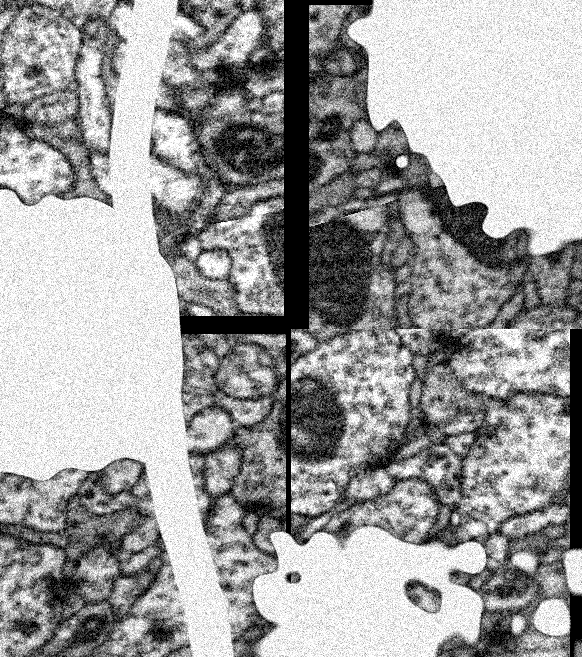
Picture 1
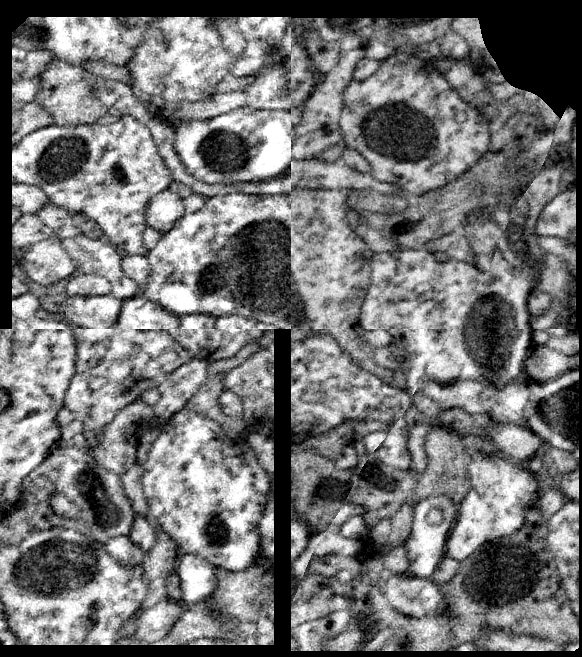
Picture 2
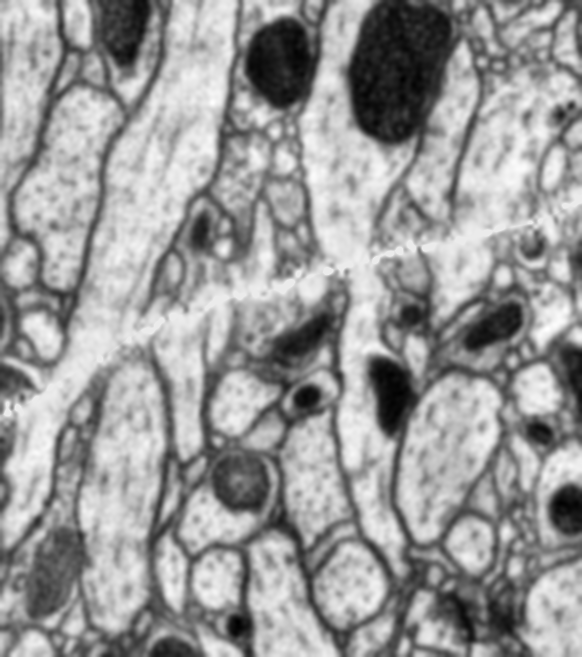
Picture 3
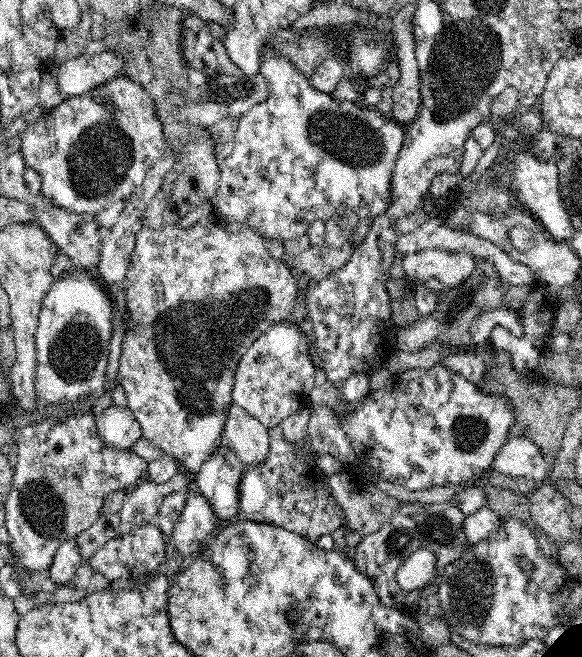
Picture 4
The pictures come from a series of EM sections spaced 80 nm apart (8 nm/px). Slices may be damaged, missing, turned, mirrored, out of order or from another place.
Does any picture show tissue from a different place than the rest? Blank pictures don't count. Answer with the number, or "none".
3

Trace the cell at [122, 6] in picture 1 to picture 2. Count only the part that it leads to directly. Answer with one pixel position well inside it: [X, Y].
[309, 637]

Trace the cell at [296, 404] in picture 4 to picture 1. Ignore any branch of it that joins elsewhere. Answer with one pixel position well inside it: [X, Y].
[248, 373]

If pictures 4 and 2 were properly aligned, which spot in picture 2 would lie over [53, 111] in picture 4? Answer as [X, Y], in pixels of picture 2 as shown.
[432, 76]

